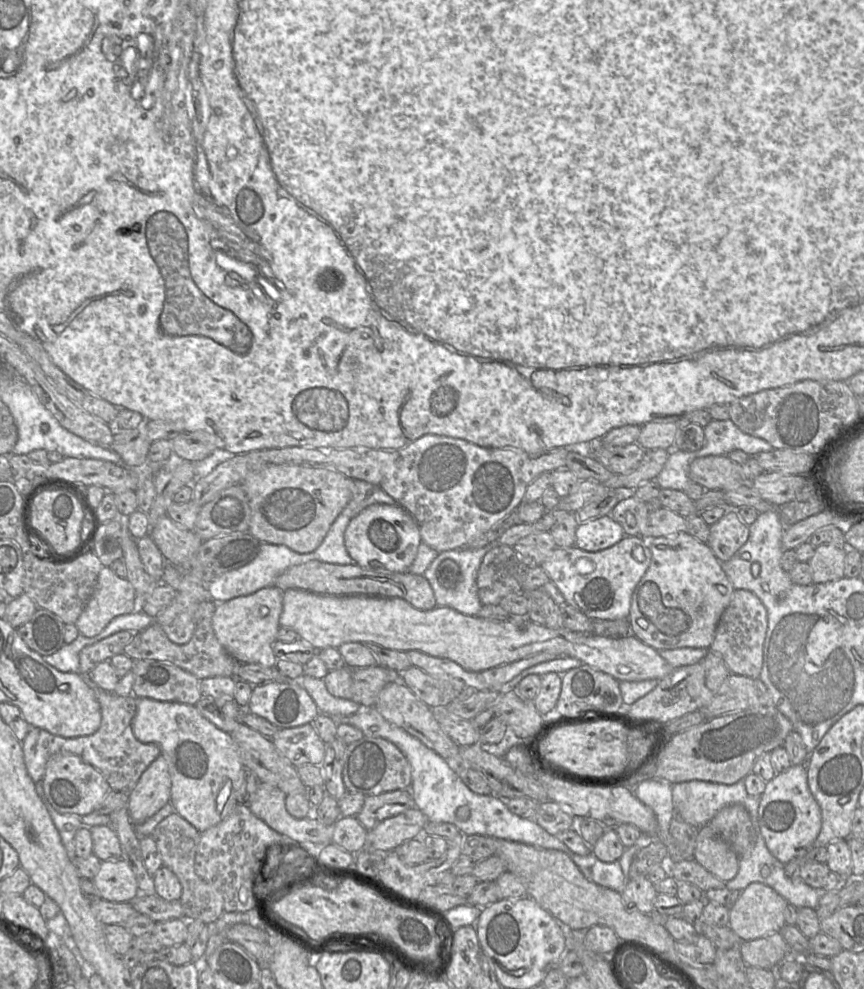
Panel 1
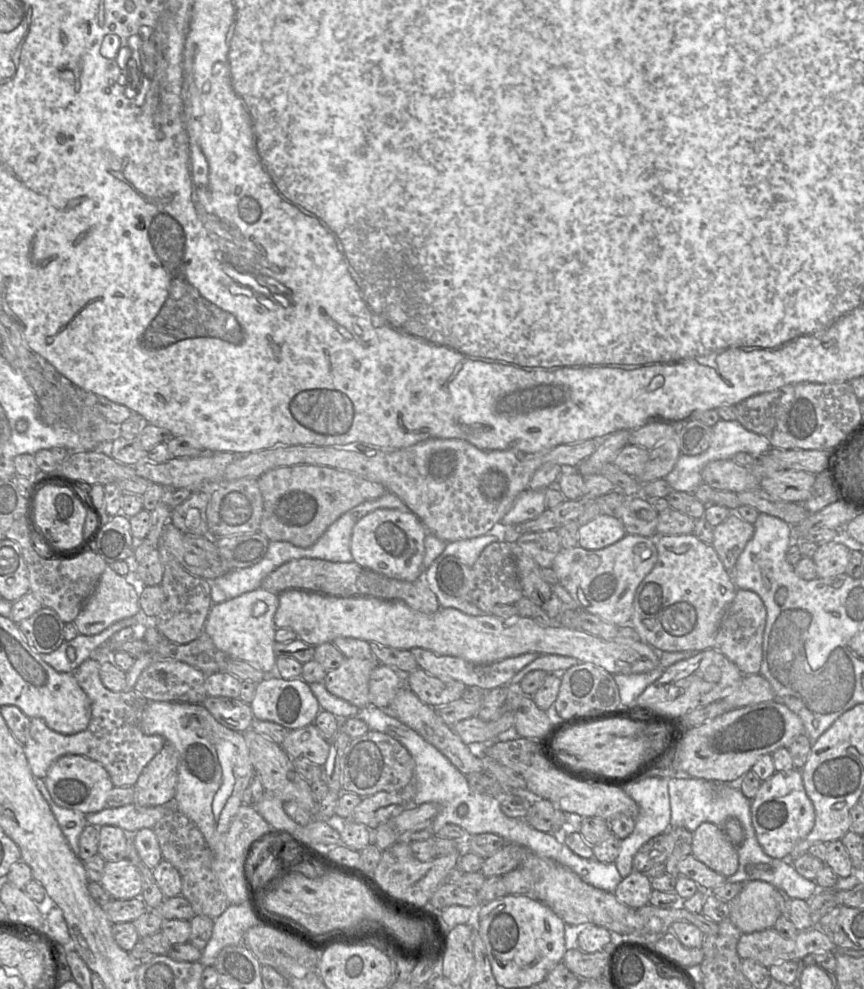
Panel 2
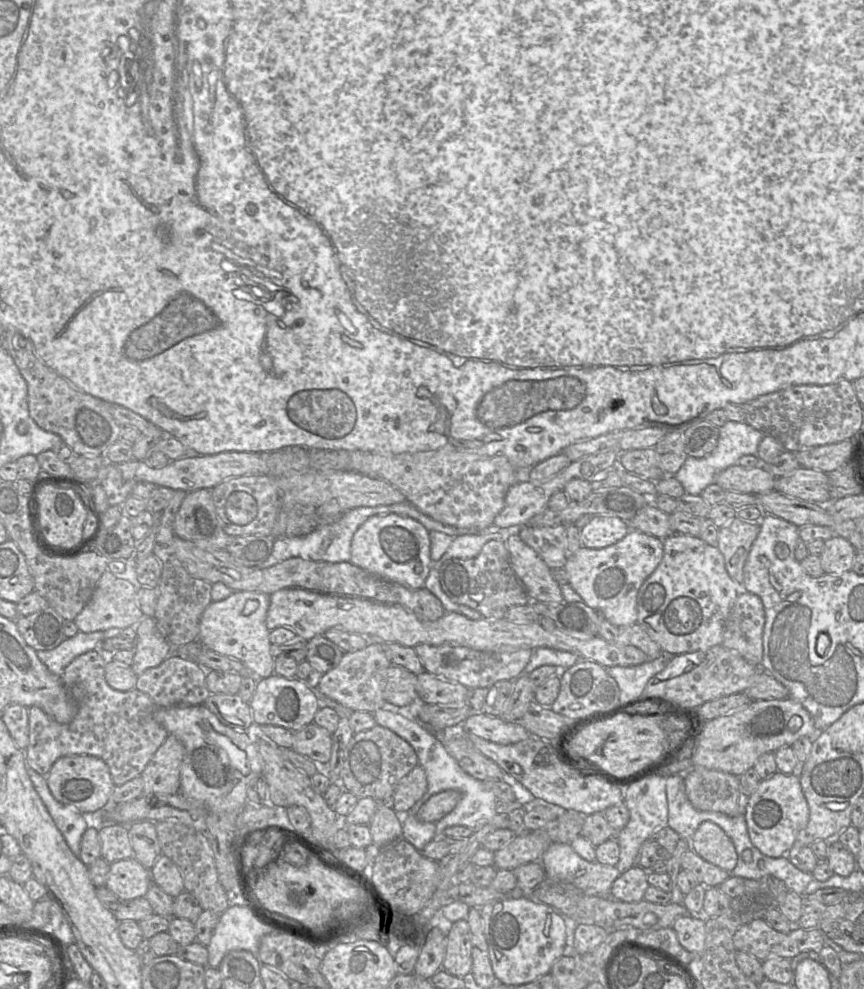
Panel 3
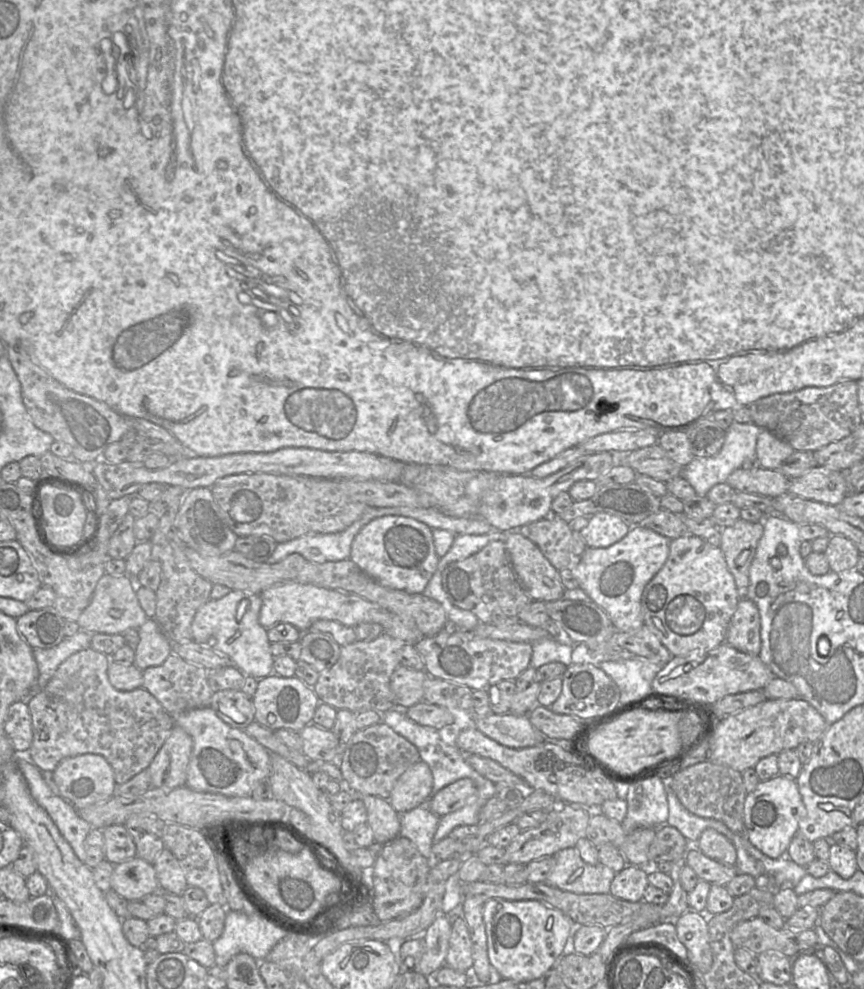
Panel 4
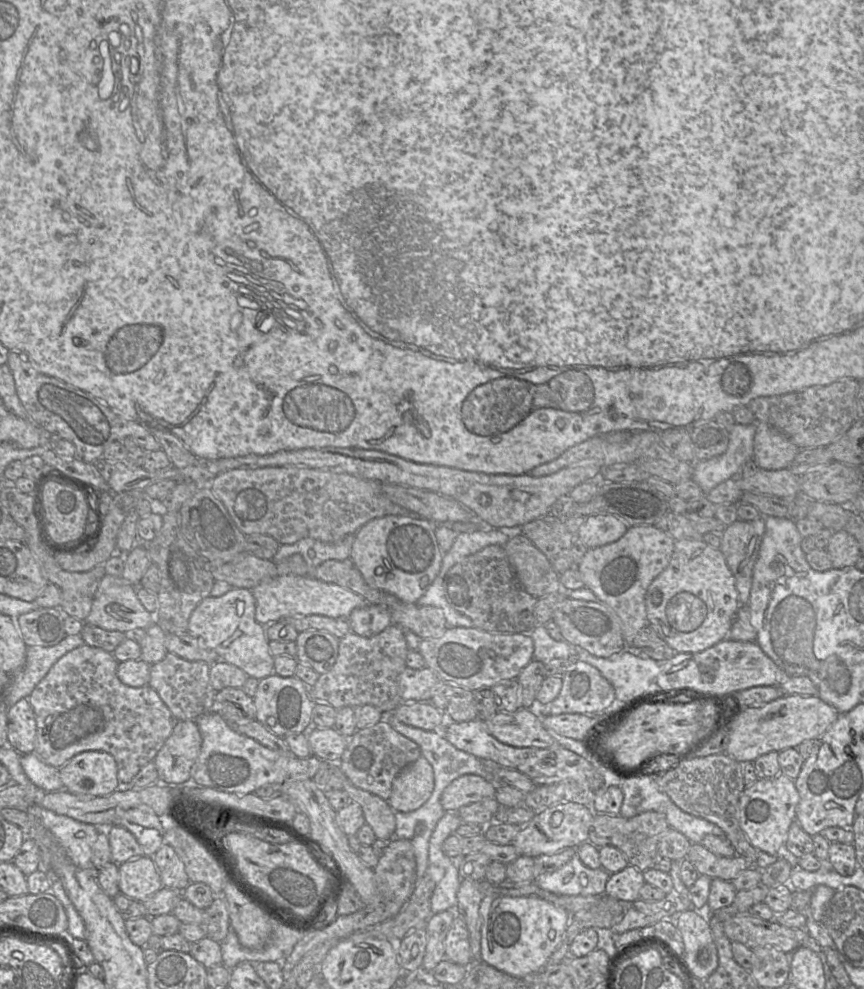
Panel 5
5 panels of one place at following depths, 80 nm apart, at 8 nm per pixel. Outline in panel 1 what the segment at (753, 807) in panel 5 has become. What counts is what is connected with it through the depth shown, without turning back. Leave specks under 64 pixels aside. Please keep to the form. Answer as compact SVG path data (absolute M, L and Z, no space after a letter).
M805 764L791 765L768 781L760 796L758 821L765 844L784 865L803 848L812 848L821 830L821 809L809 790Z

